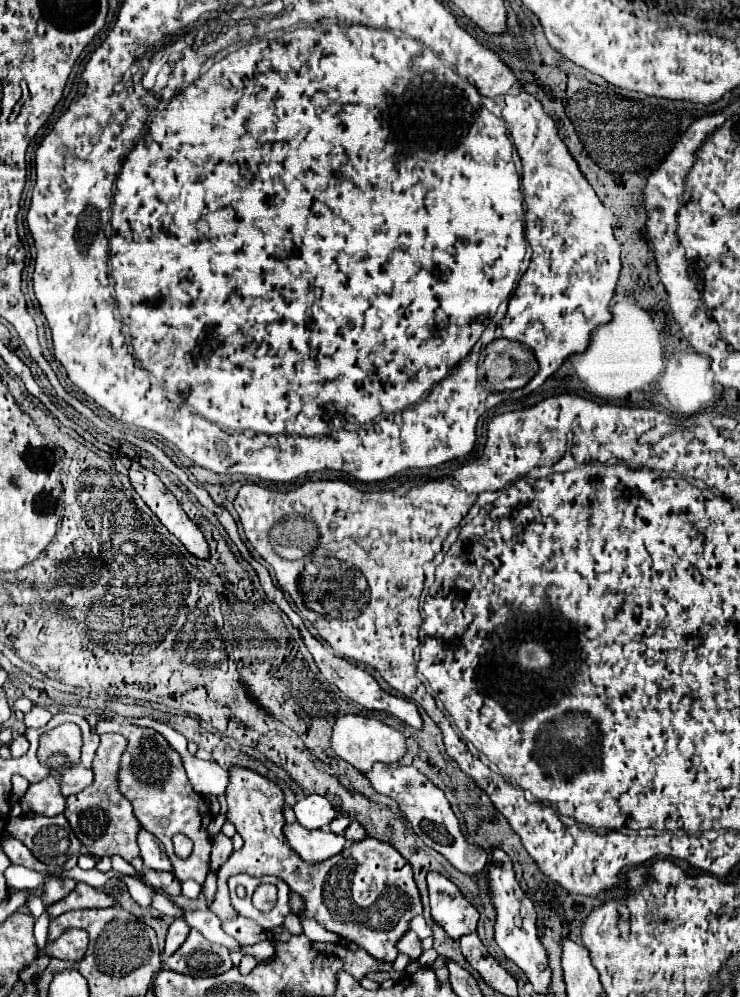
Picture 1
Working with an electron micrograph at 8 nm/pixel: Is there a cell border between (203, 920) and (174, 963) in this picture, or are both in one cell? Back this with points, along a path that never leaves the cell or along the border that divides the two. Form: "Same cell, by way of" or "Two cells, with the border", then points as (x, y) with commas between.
Two cells, with the border (190, 928), (198, 929), (199, 933), (202, 933), (211, 943), (224, 945), (230, 952)

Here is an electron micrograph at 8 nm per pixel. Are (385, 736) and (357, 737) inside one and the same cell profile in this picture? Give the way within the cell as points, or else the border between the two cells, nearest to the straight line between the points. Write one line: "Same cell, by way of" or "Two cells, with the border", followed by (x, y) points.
Same cell, by way of (371, 733)

